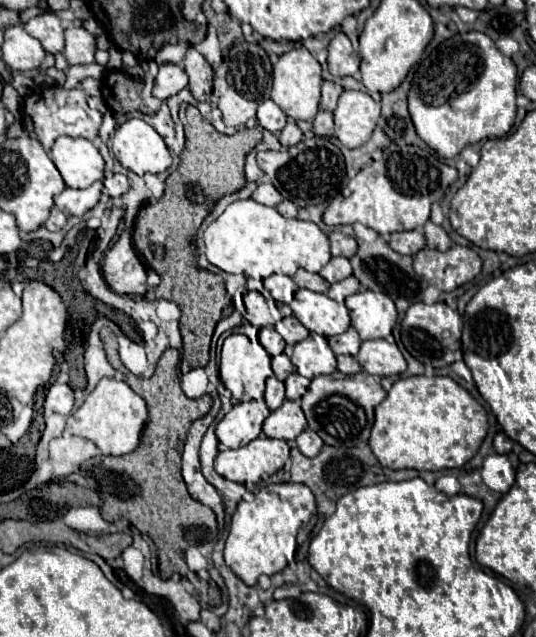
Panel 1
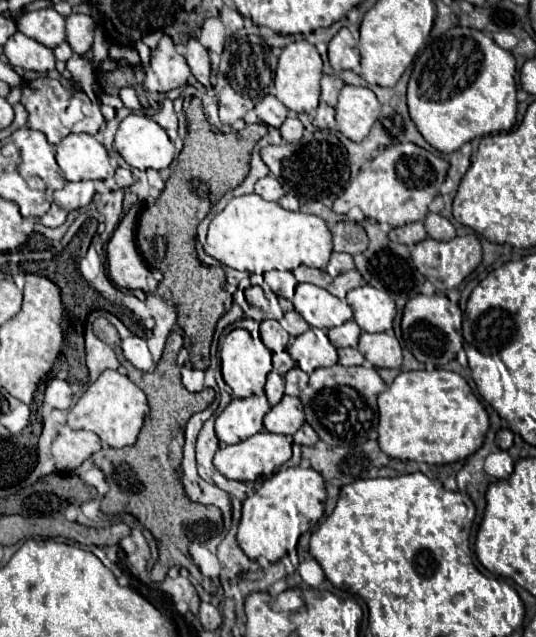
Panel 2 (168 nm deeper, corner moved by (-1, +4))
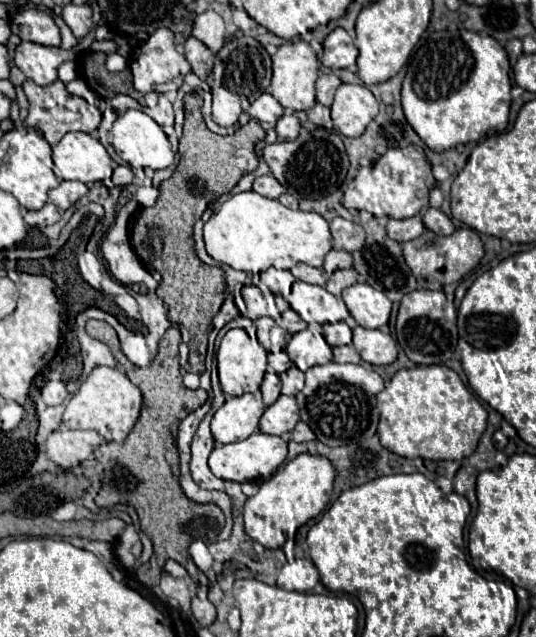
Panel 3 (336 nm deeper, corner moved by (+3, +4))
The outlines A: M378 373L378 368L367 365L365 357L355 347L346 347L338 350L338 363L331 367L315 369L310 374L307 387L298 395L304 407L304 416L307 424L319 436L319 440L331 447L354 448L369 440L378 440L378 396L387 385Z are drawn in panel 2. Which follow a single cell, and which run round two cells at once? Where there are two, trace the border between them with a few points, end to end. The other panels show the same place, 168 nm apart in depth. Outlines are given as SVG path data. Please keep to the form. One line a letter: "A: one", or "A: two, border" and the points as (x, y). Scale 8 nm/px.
A: two, border (338, 363), (343, 365), (366, 365)

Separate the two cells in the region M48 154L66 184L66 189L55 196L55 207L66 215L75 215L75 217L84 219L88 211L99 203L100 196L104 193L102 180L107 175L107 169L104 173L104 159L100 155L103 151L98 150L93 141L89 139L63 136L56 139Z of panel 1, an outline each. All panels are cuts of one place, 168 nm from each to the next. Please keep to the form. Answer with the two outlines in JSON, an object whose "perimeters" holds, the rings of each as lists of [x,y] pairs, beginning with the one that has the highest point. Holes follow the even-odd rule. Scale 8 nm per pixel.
{"perimeters":[[[[58,137],[48,154],[62,175],[66,188],[84,189],[107,175],[100,155],[103,151],[98,150],[89,139]]],[[[98,180],[84,189],[64,189],[62,193],[55,196],[55,207],[66,215],[75,215],[75,217],[84,219],[88,211],[99,203],[100,196],[104,193],[102,183],[102,180]]]]}

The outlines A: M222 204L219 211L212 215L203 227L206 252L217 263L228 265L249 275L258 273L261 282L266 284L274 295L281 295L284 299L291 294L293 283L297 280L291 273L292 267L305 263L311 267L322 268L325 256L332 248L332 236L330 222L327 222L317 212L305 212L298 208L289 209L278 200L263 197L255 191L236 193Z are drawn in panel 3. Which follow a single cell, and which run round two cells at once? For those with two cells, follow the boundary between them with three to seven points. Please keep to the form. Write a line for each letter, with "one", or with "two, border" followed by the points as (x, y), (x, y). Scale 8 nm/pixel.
A: two, border (290, 269), (269, 266), (260, 274)

